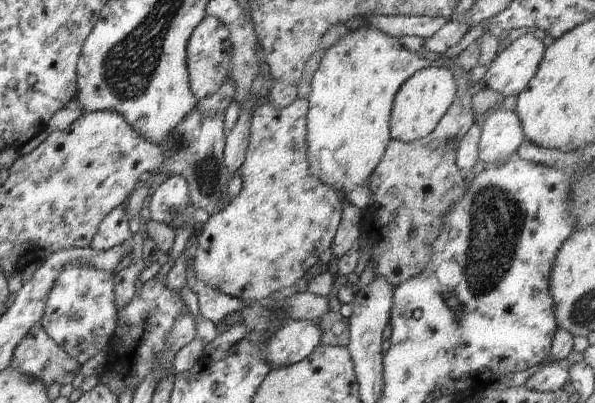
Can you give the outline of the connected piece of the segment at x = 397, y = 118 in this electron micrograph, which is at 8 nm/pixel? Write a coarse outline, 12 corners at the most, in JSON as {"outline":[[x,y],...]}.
{"outline":[[446,68],[414,73],[396,93],[391,139],[426,138],[456,96]]}

